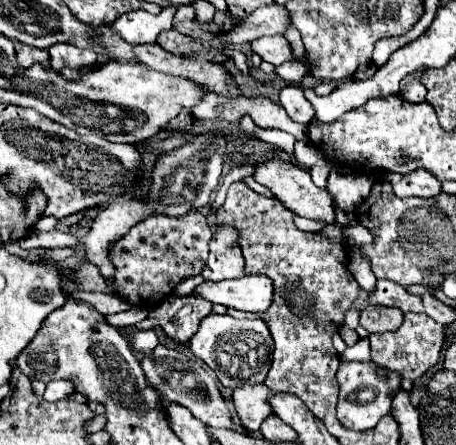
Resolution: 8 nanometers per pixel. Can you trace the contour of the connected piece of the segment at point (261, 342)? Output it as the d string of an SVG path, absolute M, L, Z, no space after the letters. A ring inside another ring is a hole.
M209 314L209 316L207 316L207 318L203 318L203 320L201 320L201 324L199 324L199 330L197 330L197 332L195 332L195 336L193 336L193 338L191 338L191 340L189 340L189 350L193 350L193 354L195 354L195 356L197 356L197 358L200 358L200 359L201 359L201 360L203 360L203 361L204 361L204 362L205 362L205 363L206 363L206 364L207 364L207 365L208 365L208 366L209 366L209 367L210 367L210 368L211 368L211 369L212 369L212 370L214 370L214 371L215 371L215 372L216 372L216 373L218 373L218 375L217 375L217 377L218 377L218 379L219 379L219 380L220 380L220 382L221 382L221 383L222 383L222 385L223 385L223 386L224 386L224 387L227 387L227 388L231 388L231 389L234 389L234 388L236 388L236 387L237 387L237 386L239 386L239 385L241 385L241 382L242 382L242 383L247 383L247 384L249 384L249 385L252 385L252 386L253 386L253 385L255 385L255 384L260 384L260 383L262 383L262 382L263 382L263 380L265 380L265 376L267 376L267 372L269 372L269 366L271 366L271 352L273 352L273 338L271 338L271 334L269 334L269 328L267 328L267 324L265 324L265 322L261 322L261 320L237 320L237 318L231 318L231 316L227 316L227 314L225 314L225 316L219 316L219 314ZM247 358L251 358L251 360L255 360L255 362L251 362L251 364L255 364L255 374L254 374L254 375L252 375L252 376L251 376L251 377L250 377L250 378L248 378L248 379L247 379L247 380L242 380L242 381L240 381L240 380L237 380L237 379L234 379L234 378L232 378L232 377L236 377L236 376L237 376L237 375L238 375L238 373L239 373L239 371L240 371L240 364L245 364L245 362L247 362L247 364L249 364L249 360L247 360ZM220 364L221 364L221 366L230 366L230 365L231 365L231 366L230 366L230 367L229 367L229 369L228 369L228 373L229 373L229 374L230 374L230 375L231 375L231 376L232 376L232 377L230 377L230 376L228 376L228 375L227 375L227 374L225 374L225 372L223 372L223 371L222 371L222 369L221 369L221 367L220 367Z

